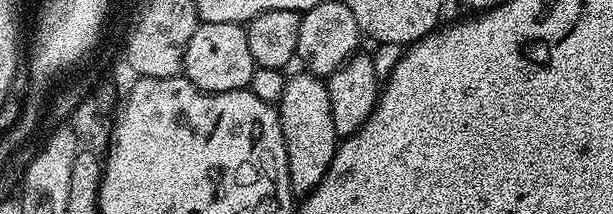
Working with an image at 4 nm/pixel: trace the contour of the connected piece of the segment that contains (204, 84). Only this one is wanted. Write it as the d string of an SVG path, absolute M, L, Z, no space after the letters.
M201 22L194 29L184 50L183 78L191 81L199 91L207 91L209 95L245 90L256 69L256 62L250 53L248 32L239 23Z

